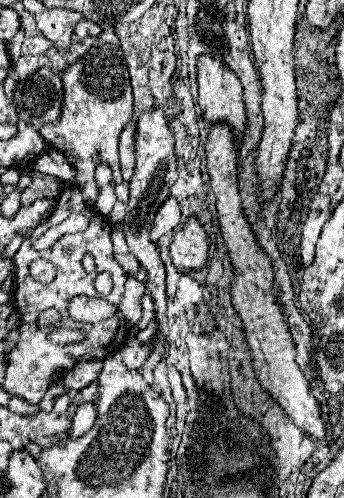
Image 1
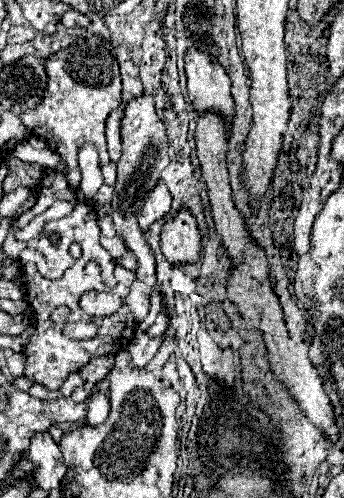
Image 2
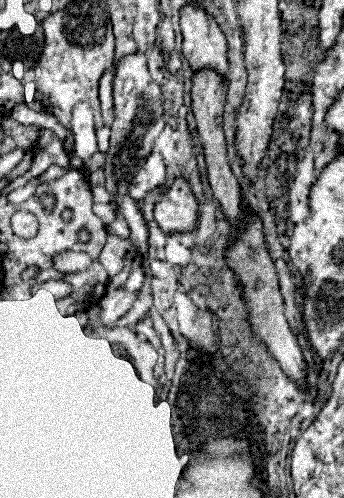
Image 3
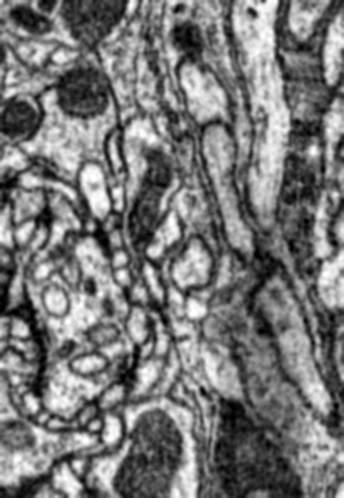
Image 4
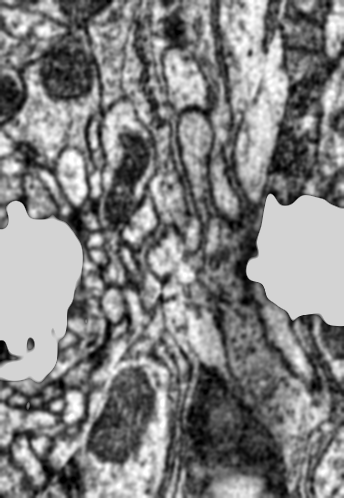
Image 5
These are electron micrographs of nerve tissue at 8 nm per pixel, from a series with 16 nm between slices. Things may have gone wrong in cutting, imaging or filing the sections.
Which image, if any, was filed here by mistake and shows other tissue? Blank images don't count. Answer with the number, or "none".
none

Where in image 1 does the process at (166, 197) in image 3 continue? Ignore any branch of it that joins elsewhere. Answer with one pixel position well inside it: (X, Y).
(189, 249)

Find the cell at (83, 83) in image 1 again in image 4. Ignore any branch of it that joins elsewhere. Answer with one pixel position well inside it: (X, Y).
(79, 112)

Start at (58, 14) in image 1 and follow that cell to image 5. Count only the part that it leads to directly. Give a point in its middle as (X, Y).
(19, 23)

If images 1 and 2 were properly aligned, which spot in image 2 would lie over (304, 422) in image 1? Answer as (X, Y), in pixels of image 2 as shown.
(319, 424)

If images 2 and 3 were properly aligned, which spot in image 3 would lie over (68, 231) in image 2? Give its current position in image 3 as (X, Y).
(62, 195)

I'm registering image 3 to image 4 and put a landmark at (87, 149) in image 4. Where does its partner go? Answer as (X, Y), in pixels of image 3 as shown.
(81, 86)

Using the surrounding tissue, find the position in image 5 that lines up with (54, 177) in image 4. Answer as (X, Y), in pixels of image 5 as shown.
(35, 164)

